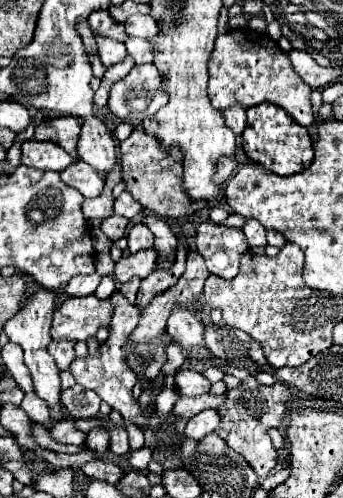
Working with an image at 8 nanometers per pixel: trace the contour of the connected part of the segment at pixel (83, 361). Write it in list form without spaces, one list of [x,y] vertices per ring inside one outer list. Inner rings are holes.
[[[115,291],[111,295],[111,303],[113,303],[113,319],[111,319],[111,329],[109,329],[109,337],[107,341],[103,341],[97,349],[95,355],[87,355],[87,357],[75,357],[71,363],[71,373],[75,377],[75,381],[79,385],[83,385],[85,389],[95,391],[101,401],[109,403],[115,411],[119,411],[125,419],[129,419],[131,423],[145,427],[149,415],[153,413],[153,407],[139,407],[137,399],[133,397],[133,387],[137,383],[137,375],[133,375],[133,369],[125,363],[125,347],[129,341],[129,335],[135,331],[137,323],[139,323],[139,309],[135,305],[131,305],[119,291]]]

